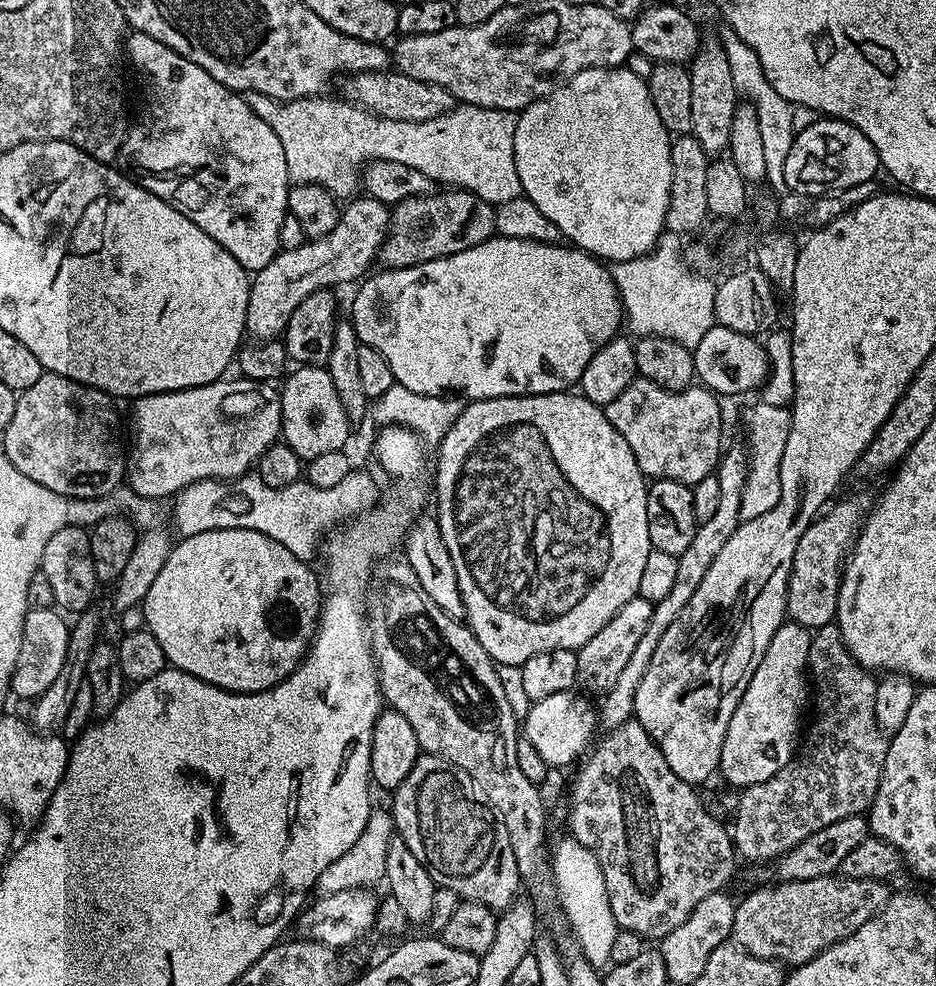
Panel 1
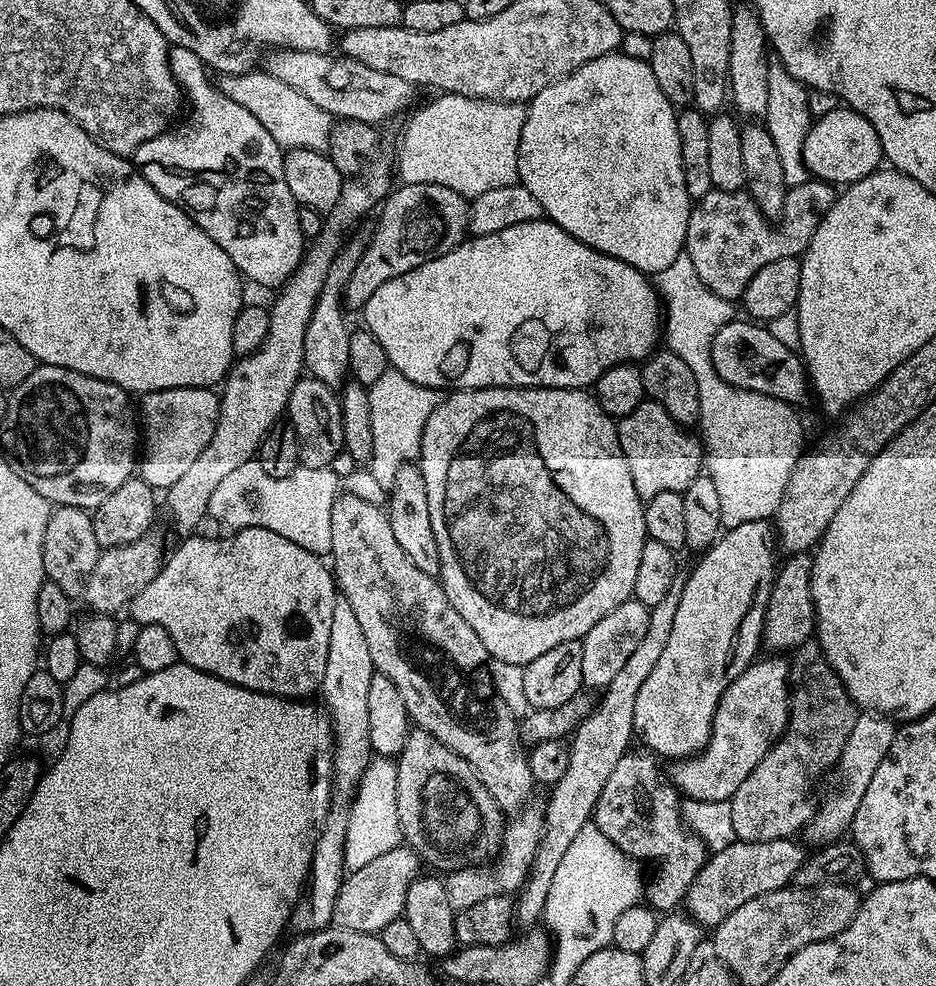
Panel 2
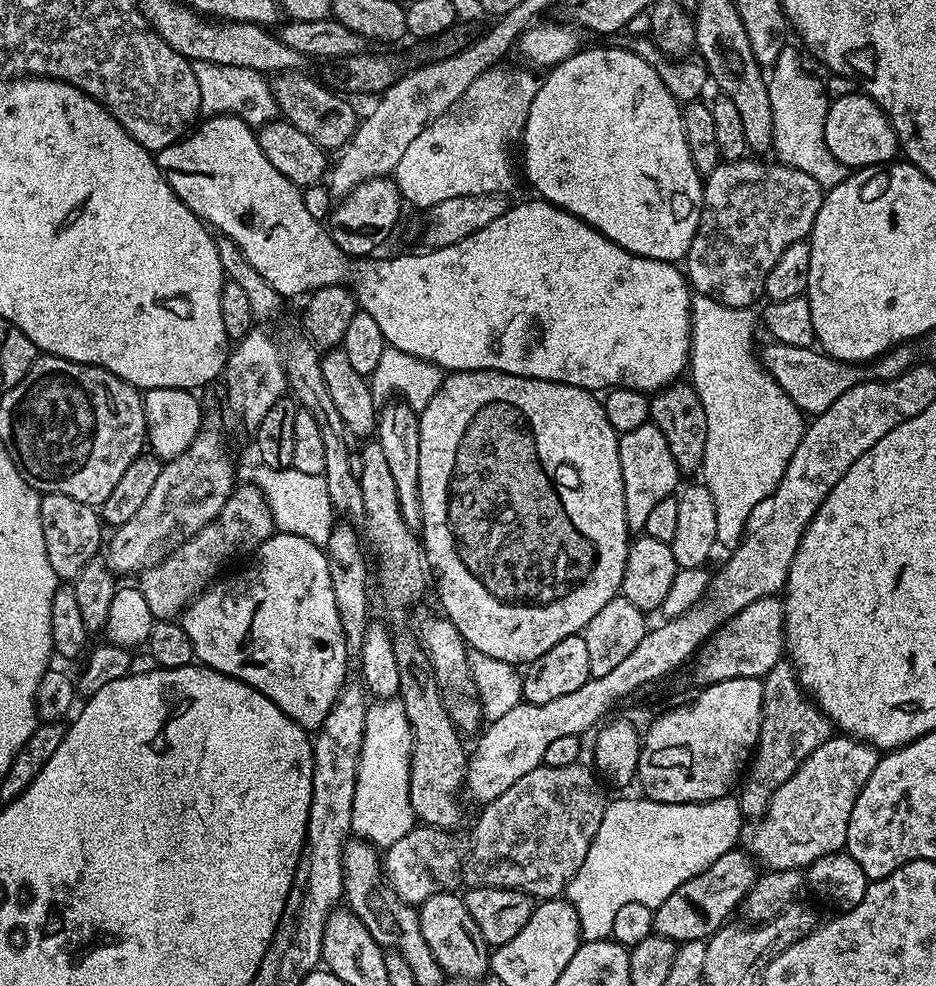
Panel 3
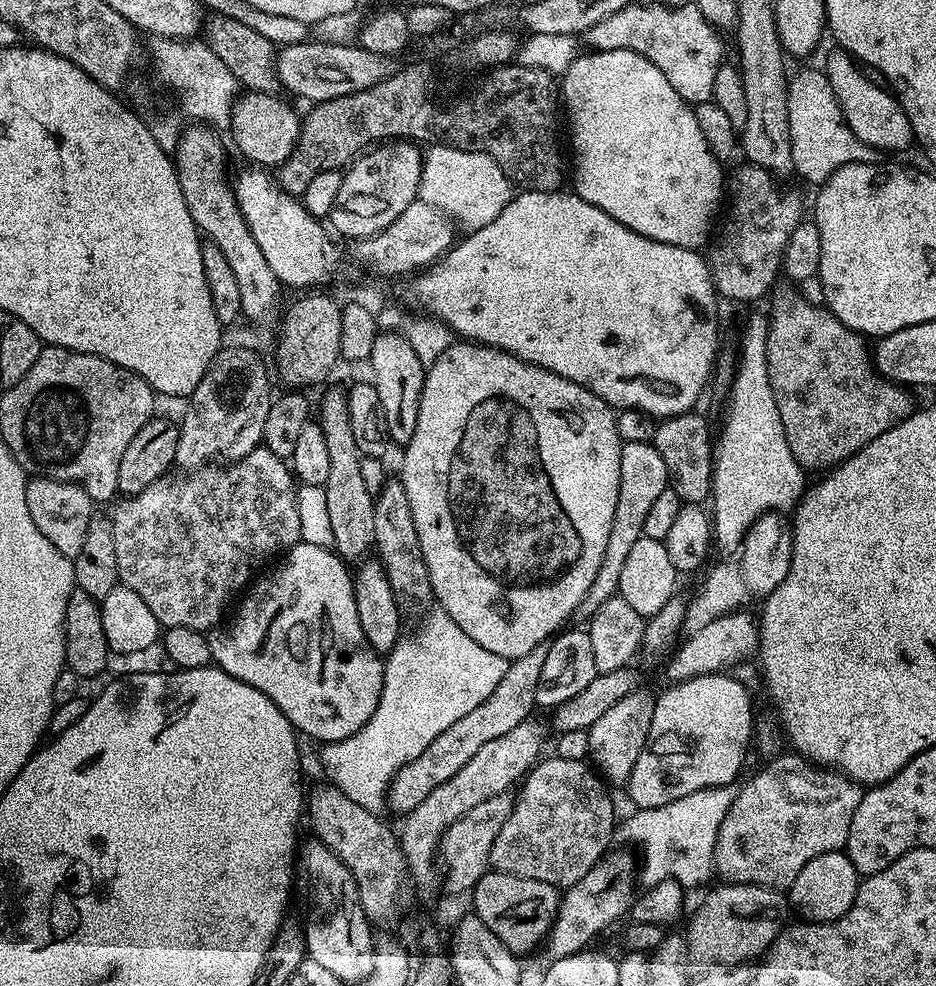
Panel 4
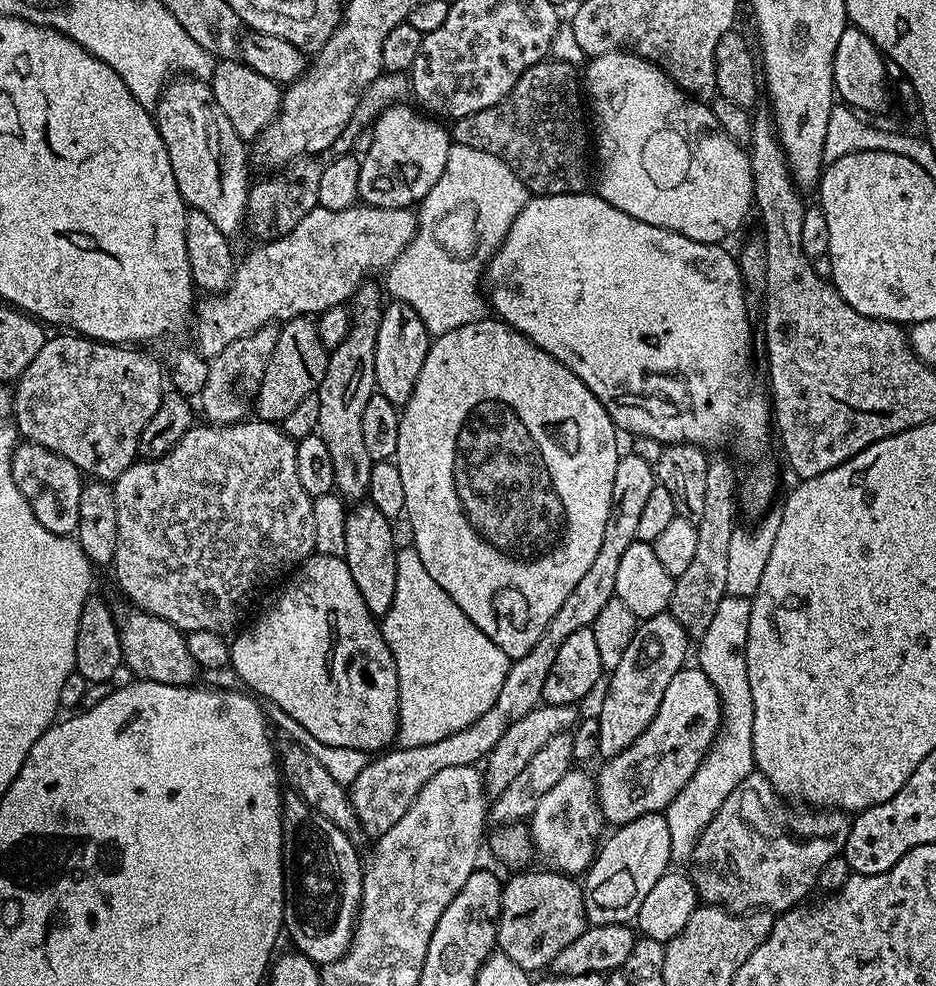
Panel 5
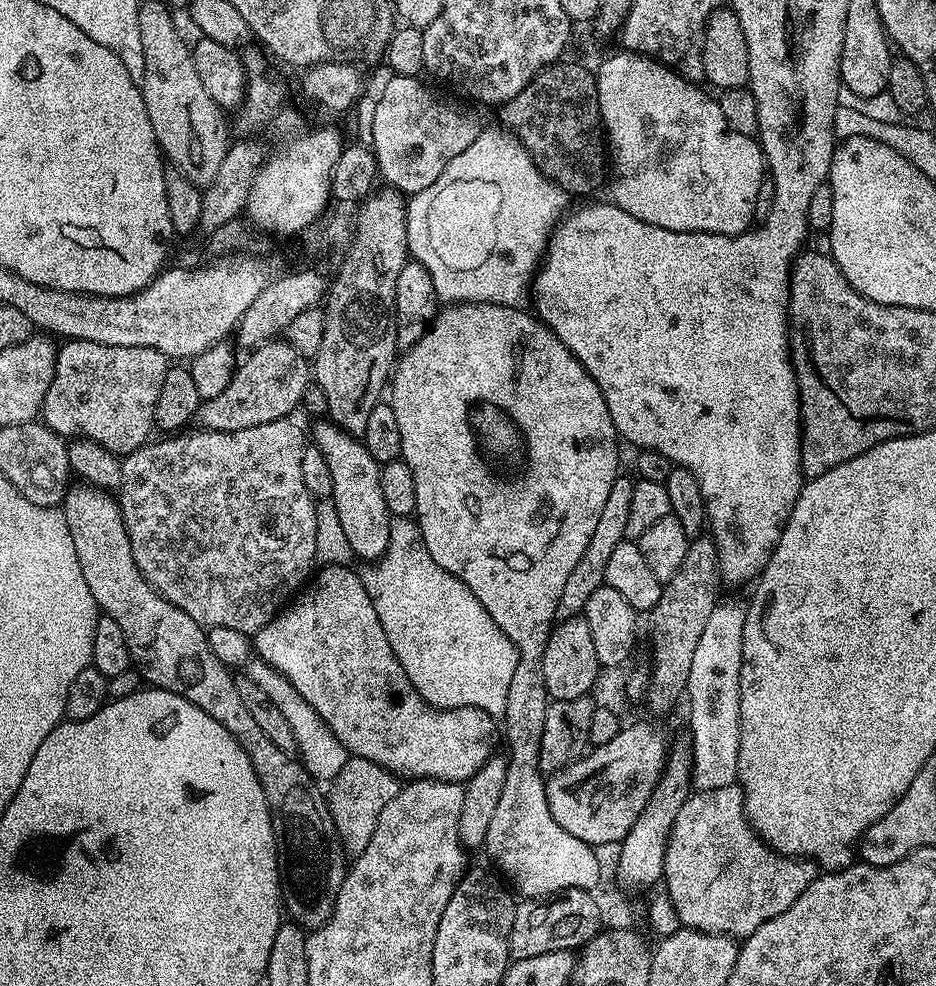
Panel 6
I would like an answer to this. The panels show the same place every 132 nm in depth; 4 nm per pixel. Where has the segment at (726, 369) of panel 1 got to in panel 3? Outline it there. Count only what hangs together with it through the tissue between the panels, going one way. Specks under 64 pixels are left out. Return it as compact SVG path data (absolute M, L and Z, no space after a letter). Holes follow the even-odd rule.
M775 340L769 341L765 347L763 345L758 355L763 367L800 410L805 415L817 416L828 410L846 390L866 380L893 380L900 377L914 363L910 349L909 345L897 345L877 357L870 367L844 363L813 347L792 346Z

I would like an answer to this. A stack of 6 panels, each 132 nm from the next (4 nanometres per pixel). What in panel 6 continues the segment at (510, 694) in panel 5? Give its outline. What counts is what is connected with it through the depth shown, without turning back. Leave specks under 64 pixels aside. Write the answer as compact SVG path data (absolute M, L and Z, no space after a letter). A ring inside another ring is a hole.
M620 474L610 486L610 494L606 497L606 506L602 506L602 515L598 517L594 538L590 538L590 546L586 546L586 554L582 554L578 566L574 566L570 578L566 578L562 598L558 598L557 621L569 620L572 616L581 615L586 602L590 602L590 594L594 594L594 590L605 587L604 575L610 554L626 538L626 521L630 518L630 498L634 498L632 485L631 479L627 480L624 474ZM352 756L342 766L342 770L330 782L332 788L326 792L328 813L332 815L332 821L336 827L336 833L340 839L345 853L355 858L370 846L370 838L374 838L374 826L378 826L378 816L396 795L400 793L401 781L385 768L379 768L376 764L362 758Z

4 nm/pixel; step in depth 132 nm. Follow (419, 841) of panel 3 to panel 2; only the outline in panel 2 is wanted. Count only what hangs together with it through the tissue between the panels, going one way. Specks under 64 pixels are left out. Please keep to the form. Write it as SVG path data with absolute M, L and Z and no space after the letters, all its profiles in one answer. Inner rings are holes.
M407 846L386 850L386 854L362 866L362 870L348 872L334 902L332 924L346 930L379 934L386 926L390 926L390 922L403 917L408 884L421 875L421 872L420 857Z

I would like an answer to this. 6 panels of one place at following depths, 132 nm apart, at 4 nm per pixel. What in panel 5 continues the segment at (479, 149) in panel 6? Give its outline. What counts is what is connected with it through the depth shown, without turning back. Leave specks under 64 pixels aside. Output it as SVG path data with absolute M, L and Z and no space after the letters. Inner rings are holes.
M453 143L446 158L446 170L442 170L442 178L438 178L438 182L418 205L414 238L408 243L403 257L386 269L382 284L387 295L389 292L392 300L401 300L406 302L406 306L414 306L418 318L422 318L432 338L458 326L489 319L490 304L482 291L484 270L491 256L502 246L514 218L518 218L529 199L528 188L516 177L514 170L506 166L506 162L494 154Z

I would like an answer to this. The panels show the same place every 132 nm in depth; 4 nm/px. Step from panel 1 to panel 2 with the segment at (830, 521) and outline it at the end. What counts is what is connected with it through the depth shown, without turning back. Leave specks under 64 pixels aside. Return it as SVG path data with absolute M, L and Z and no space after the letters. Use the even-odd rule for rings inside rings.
M794 552L787 557L788 561L779 565L776 581L772 583L770 602L766 606L764 619L764 638L762 641L765 649L772 654L791 654L796 651L802 642L813 639L816 631L816 604L812 600L812 559L808 552Z

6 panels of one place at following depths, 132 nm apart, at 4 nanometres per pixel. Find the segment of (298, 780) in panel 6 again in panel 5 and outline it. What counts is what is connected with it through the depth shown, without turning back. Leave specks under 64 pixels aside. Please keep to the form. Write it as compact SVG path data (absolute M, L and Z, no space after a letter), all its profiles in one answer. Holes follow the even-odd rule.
M128 606L125 609L124 613L119 613L118 623L124 664L133 672L131 675L137 680L166 682L170 686L191 685L198 669L188 649L187 635L170 622L151 616L141 608ZM296 792L283 793L282 834L284 835L284 928L293 940L295 951L323 966L342 958L352 944L352 929L360 911L364 889L362 856L356 853L353 837L348 836L334 822L323 820Z

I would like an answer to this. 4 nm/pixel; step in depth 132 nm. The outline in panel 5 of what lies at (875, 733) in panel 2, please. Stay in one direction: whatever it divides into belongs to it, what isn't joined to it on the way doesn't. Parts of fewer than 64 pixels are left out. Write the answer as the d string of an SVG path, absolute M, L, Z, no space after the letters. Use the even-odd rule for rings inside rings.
M754 770L749 776L742 778L742 782L738 782L738 786L734 786L730 798L726 798L726 802L722 802L718 814L714 814L714 818L710 818L706 830L696 840L696 845L692 851L690 877L693 886L696 887L699 899L705 905L720 905L722 908L729 909L734 913L743 913L745 910L767 909L773 914L779 914L788 911L790 908L797 907L802 901L805 901L802 899L807 896L808 891L812 887L814 889L817 887L820 871L831 859L841 855L844 851L844 843L848 837L848 825L850 823L849 813L843 810L800 810L804 812L795 812L794 809L788 808L788 804L789 801L776 791L775 786L761 772Z

